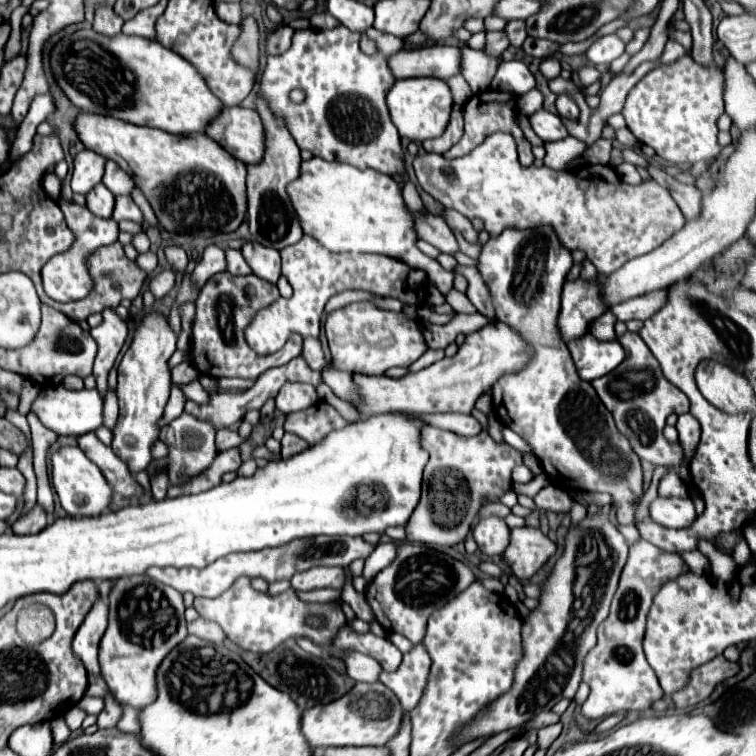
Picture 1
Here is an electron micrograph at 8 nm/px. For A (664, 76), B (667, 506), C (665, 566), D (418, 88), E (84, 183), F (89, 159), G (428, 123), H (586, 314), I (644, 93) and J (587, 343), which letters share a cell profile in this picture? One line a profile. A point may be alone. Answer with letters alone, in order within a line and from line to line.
A I
B
C
D G
E F
H
J

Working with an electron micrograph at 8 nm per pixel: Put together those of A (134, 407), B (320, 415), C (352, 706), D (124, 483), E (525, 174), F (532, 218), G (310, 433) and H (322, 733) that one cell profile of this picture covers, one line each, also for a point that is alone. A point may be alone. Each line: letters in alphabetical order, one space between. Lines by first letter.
A
B G
C H
D
E F

